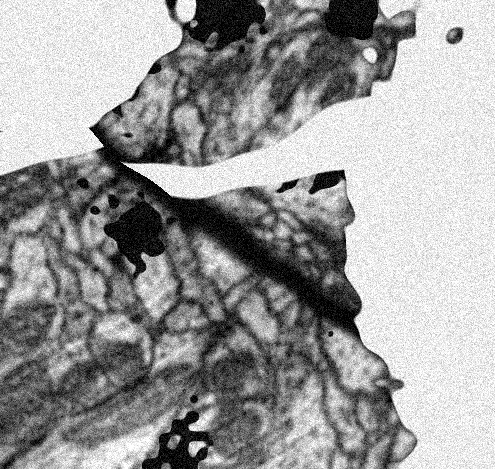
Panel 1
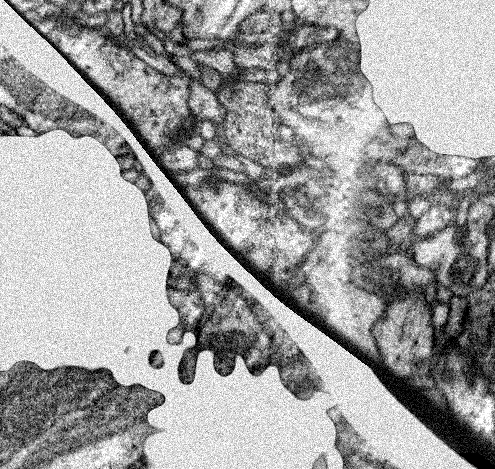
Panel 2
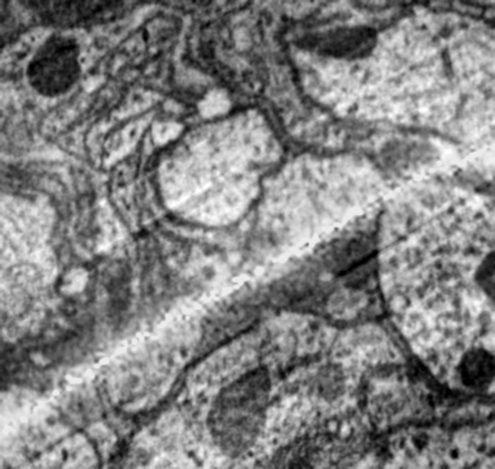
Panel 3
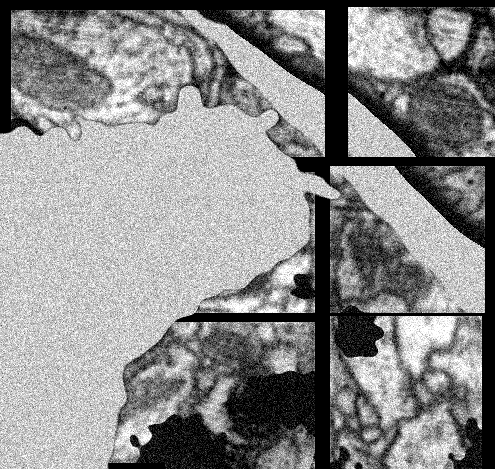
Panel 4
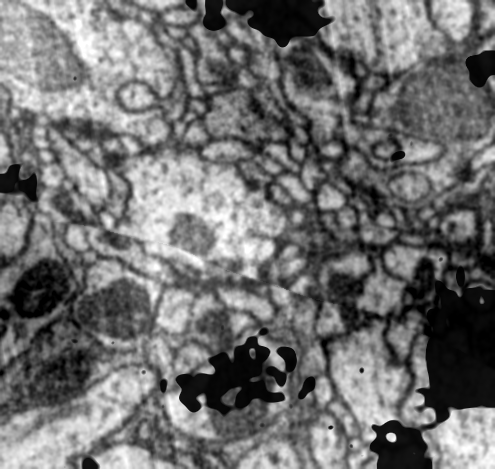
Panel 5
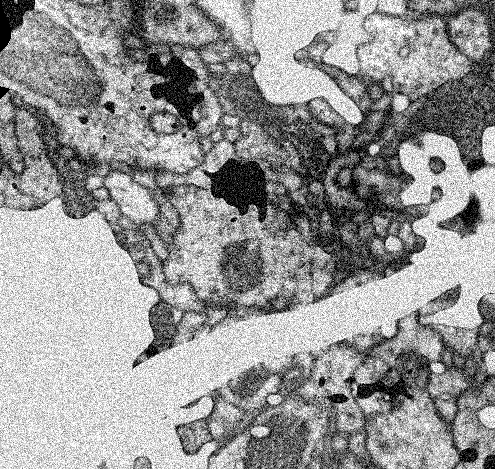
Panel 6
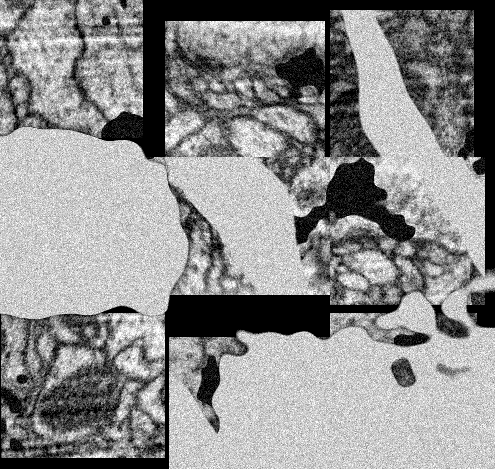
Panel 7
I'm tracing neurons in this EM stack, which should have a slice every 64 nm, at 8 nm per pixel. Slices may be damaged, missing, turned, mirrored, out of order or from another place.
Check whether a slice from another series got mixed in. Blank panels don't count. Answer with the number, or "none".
3

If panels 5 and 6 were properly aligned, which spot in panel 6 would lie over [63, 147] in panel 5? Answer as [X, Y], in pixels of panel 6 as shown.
[123, 184]

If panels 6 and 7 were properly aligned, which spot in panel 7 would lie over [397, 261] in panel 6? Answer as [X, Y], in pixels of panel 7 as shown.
[246, 109]

